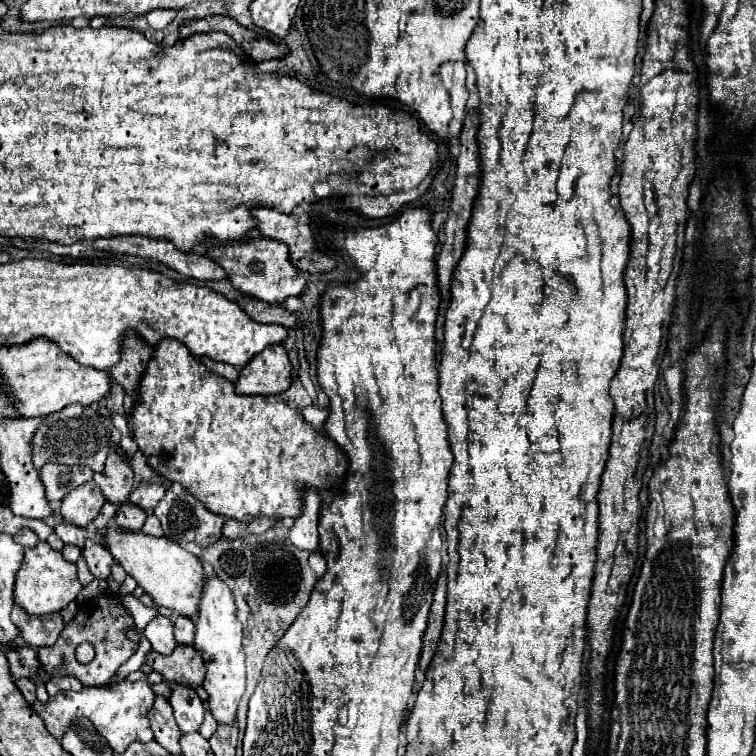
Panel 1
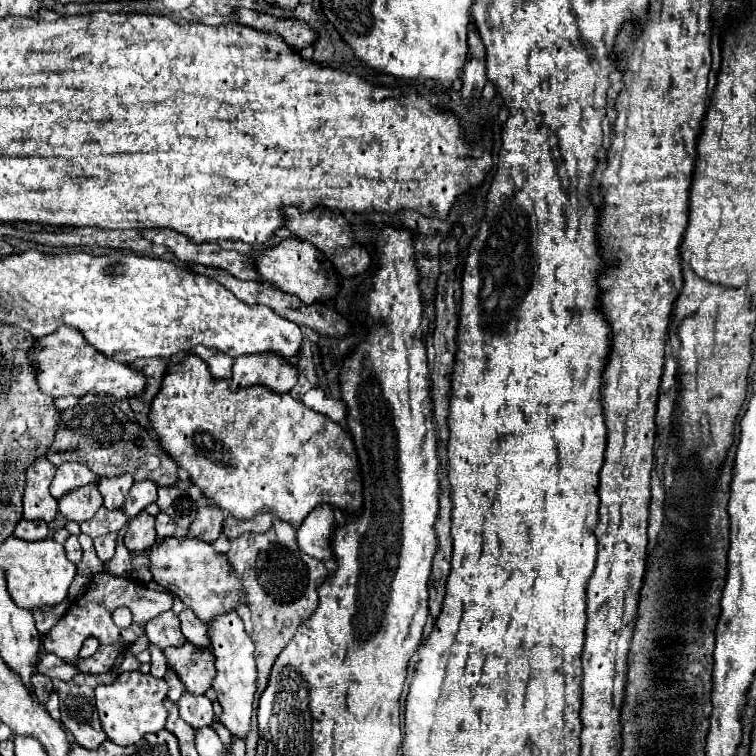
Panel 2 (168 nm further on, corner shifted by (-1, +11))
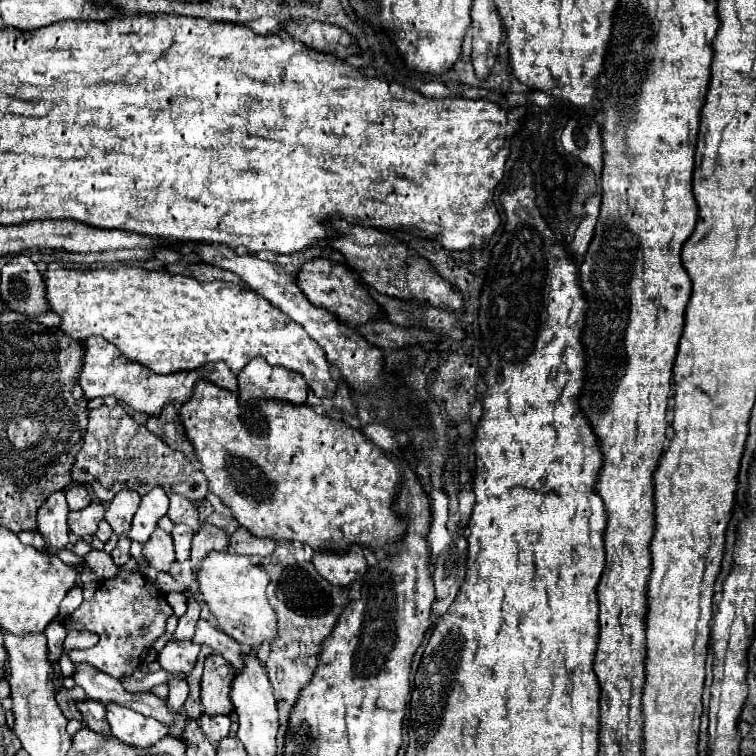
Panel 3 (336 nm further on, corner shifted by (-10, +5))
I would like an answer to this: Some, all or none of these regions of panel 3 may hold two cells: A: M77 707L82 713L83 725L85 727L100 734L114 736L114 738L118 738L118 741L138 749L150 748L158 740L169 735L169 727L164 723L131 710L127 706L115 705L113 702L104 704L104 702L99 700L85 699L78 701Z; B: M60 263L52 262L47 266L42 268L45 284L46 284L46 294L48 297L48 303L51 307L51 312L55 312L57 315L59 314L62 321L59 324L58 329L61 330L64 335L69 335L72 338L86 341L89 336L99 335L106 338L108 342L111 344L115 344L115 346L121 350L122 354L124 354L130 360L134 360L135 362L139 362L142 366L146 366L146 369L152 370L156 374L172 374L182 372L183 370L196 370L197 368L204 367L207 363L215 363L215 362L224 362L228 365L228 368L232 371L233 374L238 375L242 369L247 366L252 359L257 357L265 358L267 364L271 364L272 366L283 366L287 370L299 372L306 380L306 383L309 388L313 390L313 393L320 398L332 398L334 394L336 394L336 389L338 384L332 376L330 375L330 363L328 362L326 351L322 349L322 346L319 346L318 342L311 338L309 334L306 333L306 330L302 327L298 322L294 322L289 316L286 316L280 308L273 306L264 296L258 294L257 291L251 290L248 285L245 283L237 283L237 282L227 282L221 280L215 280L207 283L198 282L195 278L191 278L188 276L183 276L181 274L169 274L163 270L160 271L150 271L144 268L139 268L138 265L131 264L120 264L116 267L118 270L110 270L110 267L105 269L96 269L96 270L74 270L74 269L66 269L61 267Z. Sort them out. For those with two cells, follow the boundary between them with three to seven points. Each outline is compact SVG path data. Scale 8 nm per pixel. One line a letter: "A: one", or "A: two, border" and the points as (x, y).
A: two, border (106, 704), (106, 721), (111, 734)
B: one

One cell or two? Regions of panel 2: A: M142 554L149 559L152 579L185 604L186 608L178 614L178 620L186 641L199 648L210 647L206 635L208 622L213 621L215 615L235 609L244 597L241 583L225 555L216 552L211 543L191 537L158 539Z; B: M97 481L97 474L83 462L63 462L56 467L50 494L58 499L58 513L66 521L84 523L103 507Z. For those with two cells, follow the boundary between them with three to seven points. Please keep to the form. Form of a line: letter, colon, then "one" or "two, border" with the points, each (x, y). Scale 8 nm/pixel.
A: two, border (186, 607), (196, 615), (206, 624)
B: two, border (95, 483), (84, 483), (57, 498)

